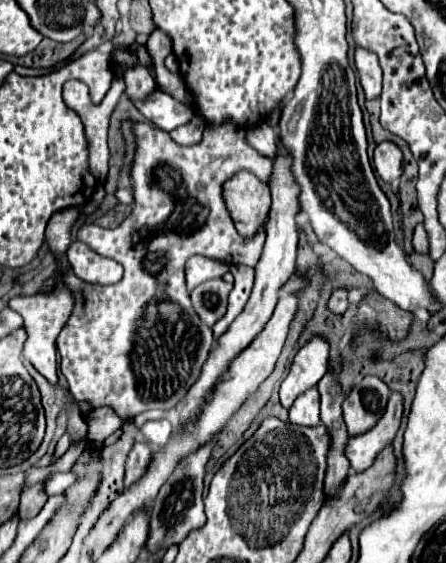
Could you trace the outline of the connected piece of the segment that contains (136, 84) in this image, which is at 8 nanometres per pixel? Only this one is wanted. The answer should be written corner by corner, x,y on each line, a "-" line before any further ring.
141,64
125,70
125,94
129,98
145,98
155,90
155,80
149,74
149,70

